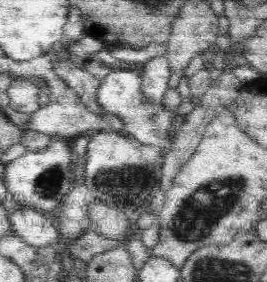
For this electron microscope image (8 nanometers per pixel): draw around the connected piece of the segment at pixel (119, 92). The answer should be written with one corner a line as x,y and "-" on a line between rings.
114,68
102,78
97,88
97,99
105,112
116,115
124,123
128,136
136,139
140,145
160,147
162,150
158,151
158,155
165,155
174,146
167,133
172,126
176,110
174,112
165,110
162,102
159,104
145,102
141,89
142,80
144,79
139,70

